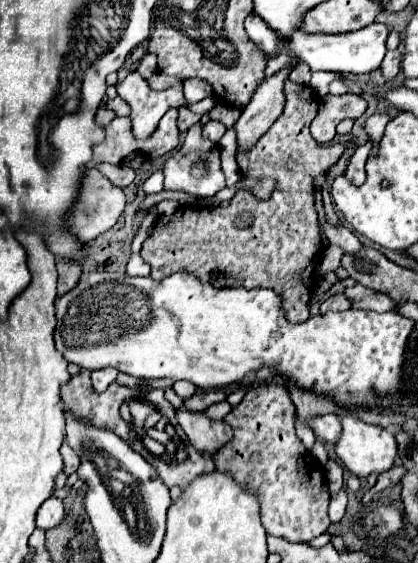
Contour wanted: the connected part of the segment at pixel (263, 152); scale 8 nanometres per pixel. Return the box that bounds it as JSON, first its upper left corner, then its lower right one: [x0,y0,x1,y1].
[142,80,344,322]

